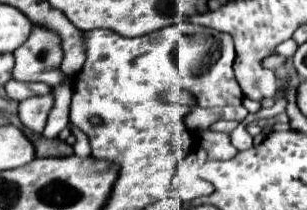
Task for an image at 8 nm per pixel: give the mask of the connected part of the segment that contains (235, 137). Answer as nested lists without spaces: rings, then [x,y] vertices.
[[[241,122],[233,132],[229,132],[229,138],[231,138],[231,144],[233,144],[239,152],[253,146],[253,138],[251,138],[251,134],[247,132],[247,128],[245,128],[243,122]]]

